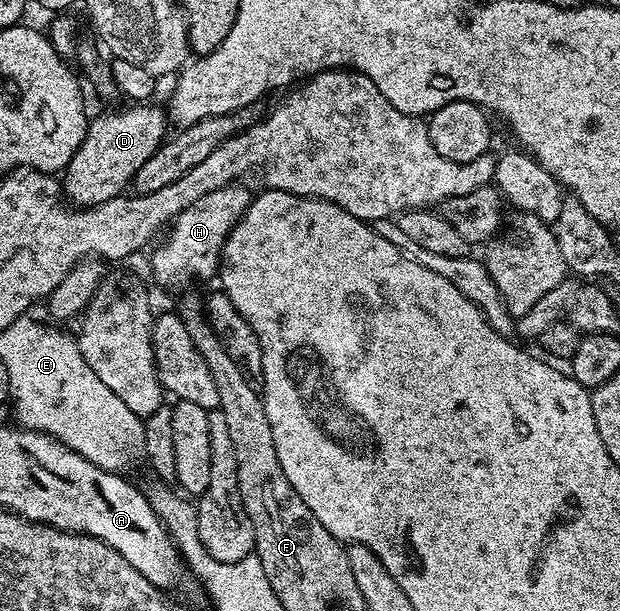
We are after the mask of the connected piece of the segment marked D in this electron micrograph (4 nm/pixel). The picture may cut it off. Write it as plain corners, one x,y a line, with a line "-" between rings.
126,106
123,112
106,112
89,121
86,137
75,150
64,169
64,196
78,208
95,208
123,195
133,181
136,170
144,166
152,154
167,139
168,116
165,111
150,106

